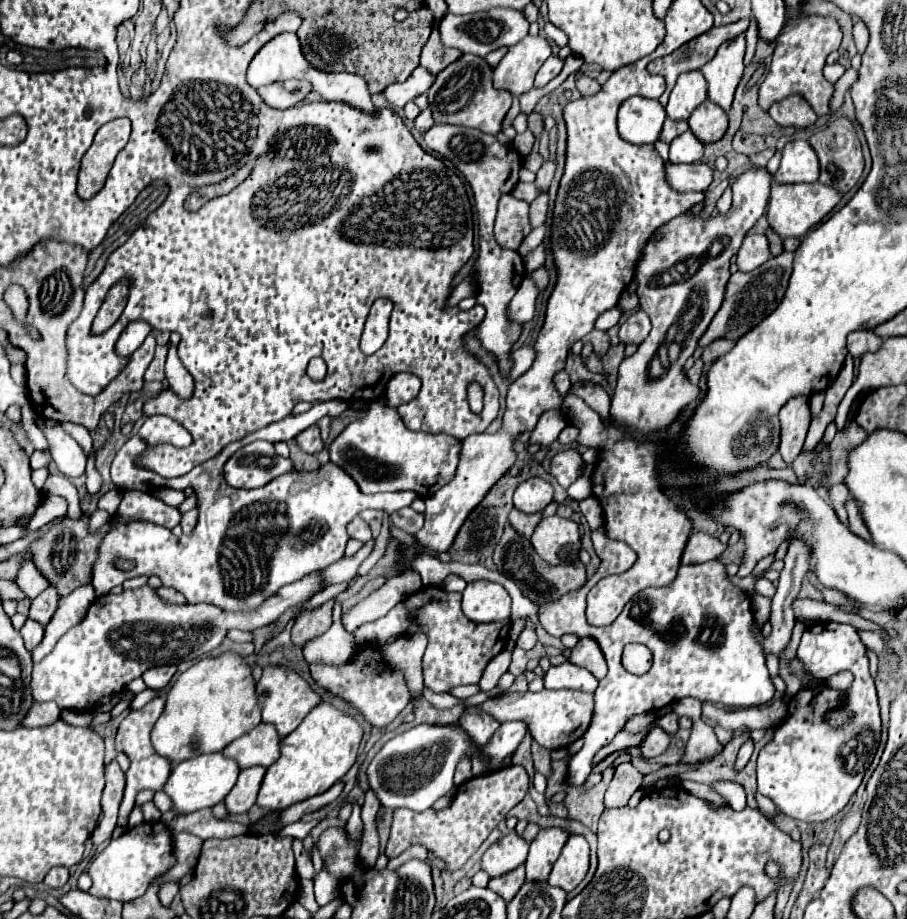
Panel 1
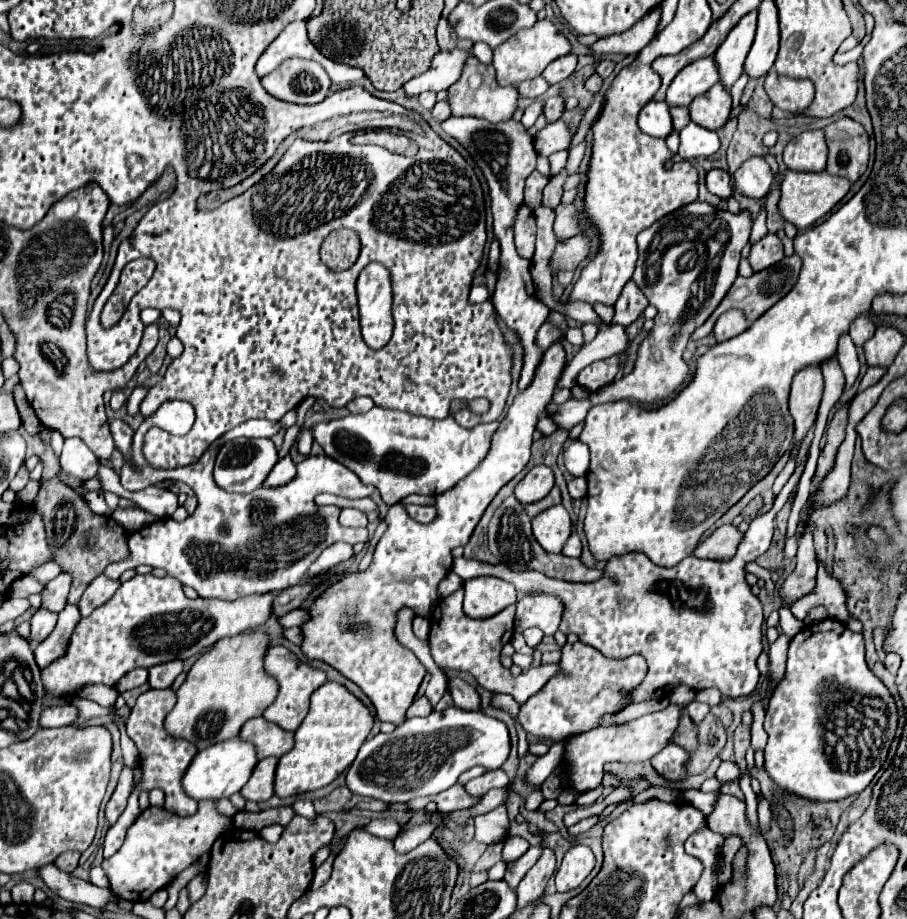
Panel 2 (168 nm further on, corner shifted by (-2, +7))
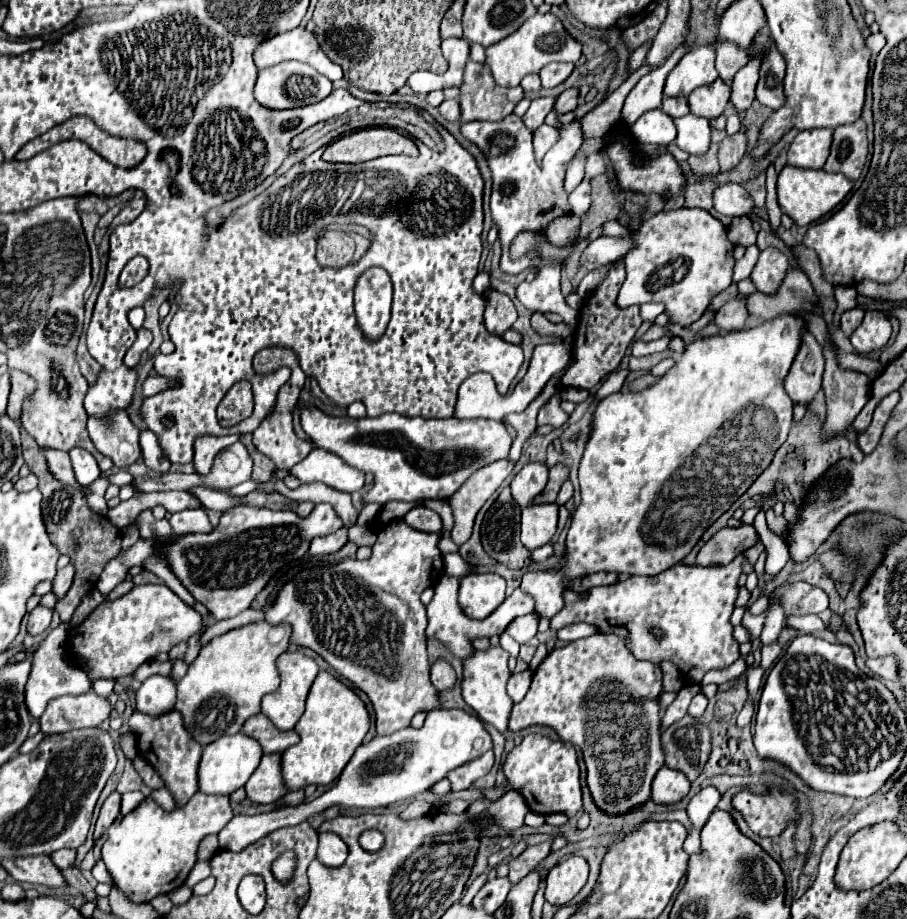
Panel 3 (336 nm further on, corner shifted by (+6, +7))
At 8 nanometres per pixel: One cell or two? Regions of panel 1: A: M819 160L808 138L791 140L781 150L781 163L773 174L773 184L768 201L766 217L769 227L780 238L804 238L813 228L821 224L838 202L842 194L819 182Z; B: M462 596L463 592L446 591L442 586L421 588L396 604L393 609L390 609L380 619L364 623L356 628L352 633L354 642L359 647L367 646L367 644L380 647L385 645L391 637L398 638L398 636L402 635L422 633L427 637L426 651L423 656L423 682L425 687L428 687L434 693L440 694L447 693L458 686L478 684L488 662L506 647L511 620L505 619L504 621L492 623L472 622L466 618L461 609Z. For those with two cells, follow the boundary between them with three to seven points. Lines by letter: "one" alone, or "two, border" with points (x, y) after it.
A: two, border (818, 181), (792, 184), (773, 182)
B: one

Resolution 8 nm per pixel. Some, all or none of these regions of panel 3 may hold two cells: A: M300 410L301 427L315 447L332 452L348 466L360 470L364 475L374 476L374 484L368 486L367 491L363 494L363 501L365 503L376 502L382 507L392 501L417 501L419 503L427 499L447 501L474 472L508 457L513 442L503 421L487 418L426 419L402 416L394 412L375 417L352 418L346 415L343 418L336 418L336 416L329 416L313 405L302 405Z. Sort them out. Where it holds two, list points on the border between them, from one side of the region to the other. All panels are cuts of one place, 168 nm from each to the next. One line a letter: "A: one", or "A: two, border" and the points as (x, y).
A: one

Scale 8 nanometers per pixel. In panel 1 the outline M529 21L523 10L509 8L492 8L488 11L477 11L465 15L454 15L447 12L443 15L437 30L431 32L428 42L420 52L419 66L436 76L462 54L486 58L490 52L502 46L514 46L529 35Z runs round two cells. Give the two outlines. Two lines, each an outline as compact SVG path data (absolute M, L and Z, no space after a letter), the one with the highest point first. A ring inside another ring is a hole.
M492 8L488 11L477 11L465 15L454 15L447 12L443 15L436 31L440 42L448 48L461 51L462 54L476 55L486 58L490 52L502 46L514 46L518 41L529 35L529 21L523 10L509 8Z
M431 32L428 42L424 44L420 52L419 66L436 76L442 68L445 68L455 59L459 59L462 55L461 51L454 48L448 48L440 42L439 32Z

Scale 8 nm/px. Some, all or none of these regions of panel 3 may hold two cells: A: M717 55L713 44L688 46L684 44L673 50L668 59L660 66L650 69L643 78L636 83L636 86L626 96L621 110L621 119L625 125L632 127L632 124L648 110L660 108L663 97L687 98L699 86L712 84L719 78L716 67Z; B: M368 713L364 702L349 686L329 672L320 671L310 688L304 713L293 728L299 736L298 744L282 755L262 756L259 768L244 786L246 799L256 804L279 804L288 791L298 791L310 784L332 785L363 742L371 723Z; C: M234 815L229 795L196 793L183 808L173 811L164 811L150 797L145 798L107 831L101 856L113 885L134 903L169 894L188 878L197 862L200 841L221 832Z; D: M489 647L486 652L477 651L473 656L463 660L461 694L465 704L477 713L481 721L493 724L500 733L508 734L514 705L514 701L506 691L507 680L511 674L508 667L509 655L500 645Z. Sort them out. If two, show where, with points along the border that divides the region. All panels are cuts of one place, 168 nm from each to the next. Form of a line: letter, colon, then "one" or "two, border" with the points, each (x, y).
A: two, border (693, 47), (673, 66), (665, 77), (662, 88), (663, 96)
B: two, border (281, 755), (281, 778), (283, 784), (289, 790)
C: one
D: one

